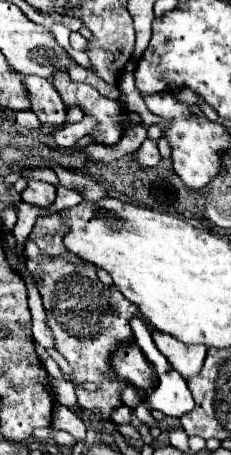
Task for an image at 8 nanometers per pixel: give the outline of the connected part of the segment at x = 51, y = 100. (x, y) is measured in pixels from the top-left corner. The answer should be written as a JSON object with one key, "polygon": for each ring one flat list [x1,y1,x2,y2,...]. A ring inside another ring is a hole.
{"polygon":[[25,77,23,83,27,85,31,93,31,105,33,113,39,117,43,125,53,125,55,129,61,129,67,125,67,107,61,101,59,93,53,89,53,85,43,77]]}

